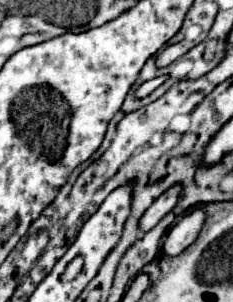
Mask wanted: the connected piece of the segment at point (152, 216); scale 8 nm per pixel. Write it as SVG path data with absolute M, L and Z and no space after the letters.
M171 186L167 192L163 192L163 194L145 210L145 214L141 216L139 228L141 228L143 232L149 232L151 228L155 228L155 224L157 224L165 214L169 214L169 212L175 208L179 196L181 196L181 186Z

